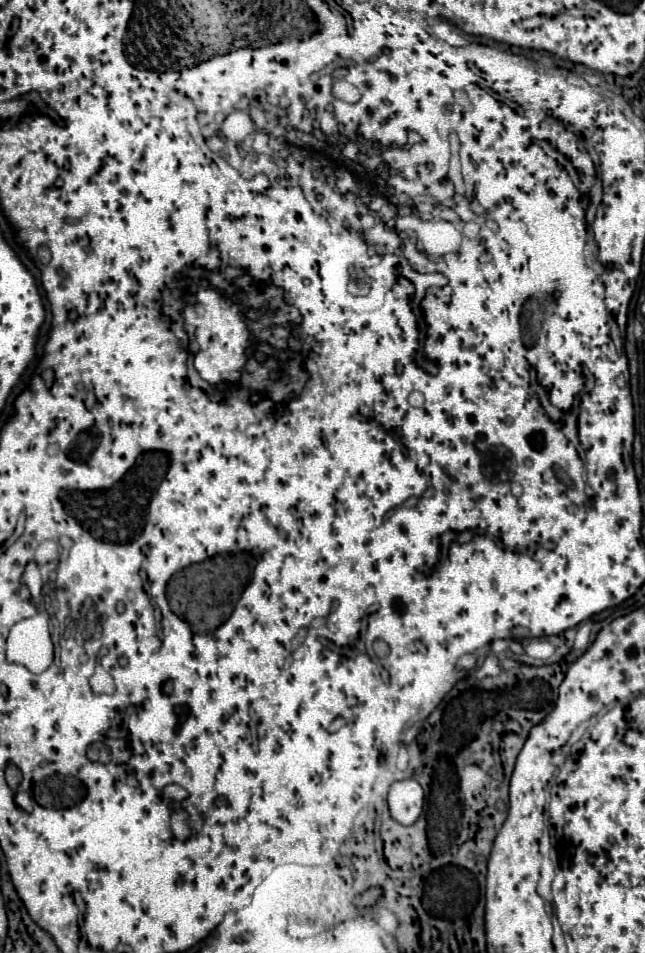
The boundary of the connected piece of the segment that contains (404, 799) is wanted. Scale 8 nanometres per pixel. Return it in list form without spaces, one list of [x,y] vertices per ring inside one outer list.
[[[400,780],[390,786],[388,806],[394,820],[400,824],[414,824],[424,806],[424,790],[416,780]]]

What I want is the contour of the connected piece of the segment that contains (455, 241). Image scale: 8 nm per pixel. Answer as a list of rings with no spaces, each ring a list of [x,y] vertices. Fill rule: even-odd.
[[[444,220],[422,222],[418,238],[420,238],[420,241],[416,240],[416,242],[422,246],[422,250],[426,250],[428,254],[436,254],[431,255],[432,258],[440,258],[440,260],[448,252],[458,252],[460,242],[462,242],[462,234],[460,234],[458,226],[454,226],[450,222],[444,222]]]

